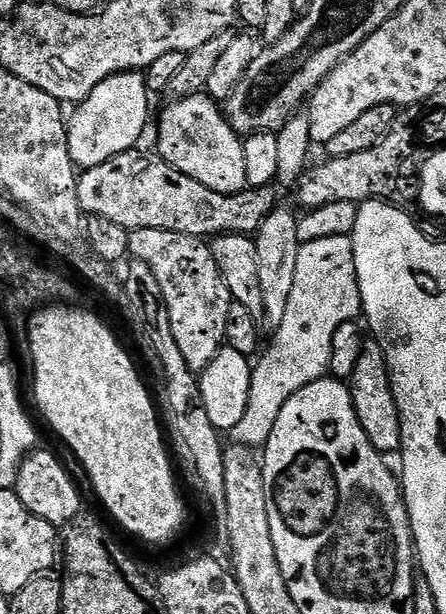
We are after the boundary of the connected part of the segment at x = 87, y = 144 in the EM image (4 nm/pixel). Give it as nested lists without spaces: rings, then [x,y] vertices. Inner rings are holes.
[[[139,71],[111,75],[94,88],[67,120],[68,148],[77,168],[97,167],[102,161],[110,161],[110,157],[118,157],[118,153],[133,150],[148,127],[148,98],[148,81]]]

